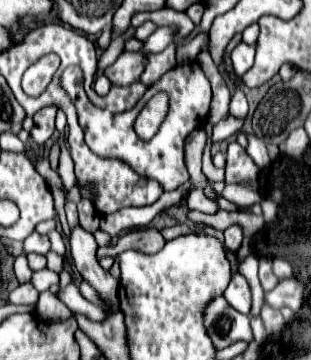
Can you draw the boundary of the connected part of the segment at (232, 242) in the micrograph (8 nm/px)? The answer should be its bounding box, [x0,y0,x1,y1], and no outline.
[224,224,244,252]

